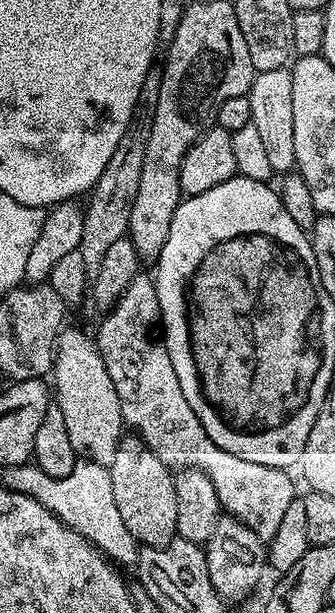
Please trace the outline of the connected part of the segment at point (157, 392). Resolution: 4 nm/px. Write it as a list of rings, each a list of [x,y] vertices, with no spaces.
[[[140,275],[125,287],[125,295],[106,310],[99,334],[93,340],[113,379],[113,391],[121,403],[121,415],[126,428],[143,440],[172,471],[200,469],[211,477],[222,508],[242,525],[248,525],[265,543],[270,543],[281,527],[281,519],[289,503],[297,499],[291,473],[285,469],[265,467],[261,463],[249,463],[237,455],[229,455],[201,427],[201,419],[189,407],[189,399],[181,391],[177,371],[169,359],[167,345],[161,336],[159,300],[154,280]]]

